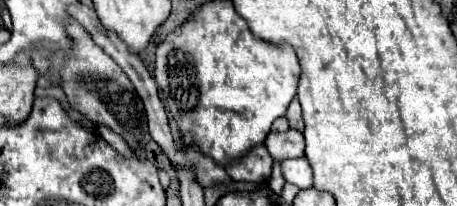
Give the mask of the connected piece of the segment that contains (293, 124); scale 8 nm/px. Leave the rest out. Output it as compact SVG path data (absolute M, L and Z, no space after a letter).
M294 98L288 106L288 112L286 112L286 118L290 122L290 128L302 132L304 130L304 122L302 122L302 112L300 112L300 104L298 104L298 98Z

